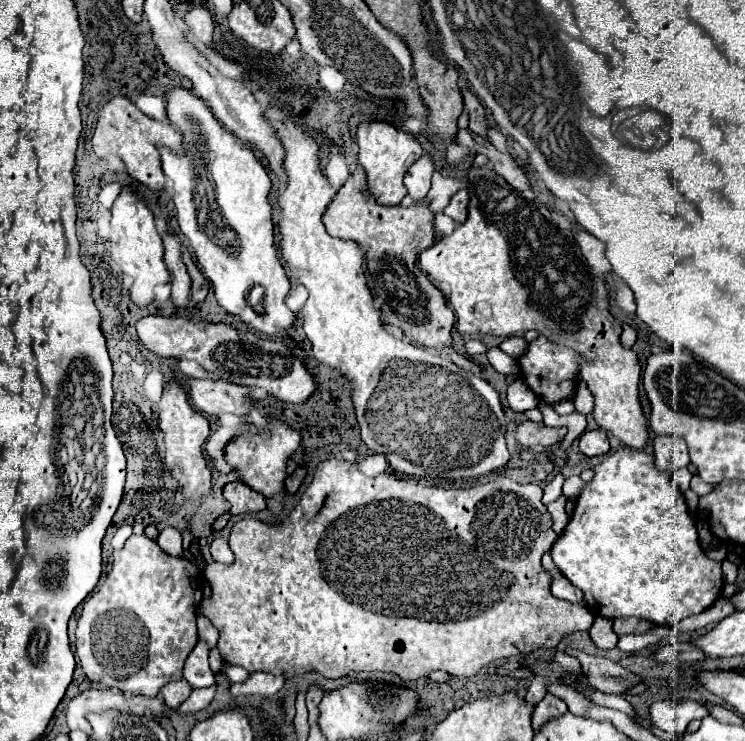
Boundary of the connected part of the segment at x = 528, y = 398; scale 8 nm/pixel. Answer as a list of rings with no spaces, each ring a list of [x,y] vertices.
[[[514,381],[508,385],[508,407],[516,413],[524,413],[528,409],[538,407],[540,399],[532,393],[532,389],[524,381]]]

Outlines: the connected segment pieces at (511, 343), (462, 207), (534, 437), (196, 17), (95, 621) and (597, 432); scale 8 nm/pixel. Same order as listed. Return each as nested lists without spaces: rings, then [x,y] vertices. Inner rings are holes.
[[[506,337],[502,343],[500,343],[500,349],[504,353],[508,353],[510,357],[520,357],[526,349],[528,341],[524,337]]]
[[[460,189],[448,203],[448,207],[444,209],[444,215],[448,215],[450,219],[454,219],[456,223],[462,223],[468,217],[468,191]]]
[[[522,421],[516,427],[516,439],[526,449],[540,449],[558,443],[566,435],[566,427],[546,427],[544,423]]]
[[[194,7],[192,11],[186,13],[184,23],[188,27],[188,31],[204,45],[210,45],[212,41],[212,31],[214,31],[214,21],[210,17],[210,13],[204,7]]]
[[[146,535],[128,537],[120,551],[114,551],[112,571],[104,583],[90,593],[84,601],[82,615],[76,629],[76,655],[90,681],[100,687],[112,687],[126,693],[140,693],[144,697],[156,697],[158,691],[170,683],[182,679],[184,661],[194,649],[196,635],[196,609],[202,601],[202,579],[192,579],[202,569],[186,557],[172,557],[160,549],[154,539]]]
[[[594,429],[594,431],[586,431],[580,437],[580,451],[588,457],[598,457],[598,455],[606,455],[610,451],[608,445],[608,437],[602,429]]]

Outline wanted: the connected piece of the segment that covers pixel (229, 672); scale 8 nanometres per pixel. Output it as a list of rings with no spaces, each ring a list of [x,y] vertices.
[[[224,662],[221,671],[233,683],[243,682],[250,675],[244,668],[240,666],[230,665],[230,663],[226,663],[226,662]]]

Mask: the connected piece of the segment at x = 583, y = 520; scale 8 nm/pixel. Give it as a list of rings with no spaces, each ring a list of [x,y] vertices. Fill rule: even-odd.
[[[628,447],[606,455],[606,459],[600,465],[594,467],[594,479],[590,483],[586,483],[582,495],[576,499],[576,507],[574,507],[572,519],[568,521],[568,525],[566,525],[564,533],[558,537],[558,541],[552,545],[552,559],[554,559],[556,567],[560,569],[560,573],[570,583],[574,583],[578,589],[582,589],[586,607],[596,611],[598,617],[617,619],[632,616],[652,621],[656,625],[674,627],[682,619],[686,619],[690,615],[696,615],[696,613],[702,613],[704,609],[708,609],[718,599],[718,595],[722,591],[722,569],[720,569],[720,563],[712,561],[710,557],[706,557],[704,551],[700,549],[698,531],[696,531],[696,525],[694,525],[694,521],[692,521],[692,517],[688,513],[684,495],[676,489],[676,485],[670,481],[670,477],[666,473],[662,473],[662,471],[658,471],[654,467],[654,457],[652,455],[648,455],[644,451],[638,451],[638,449],[628,449]]]

